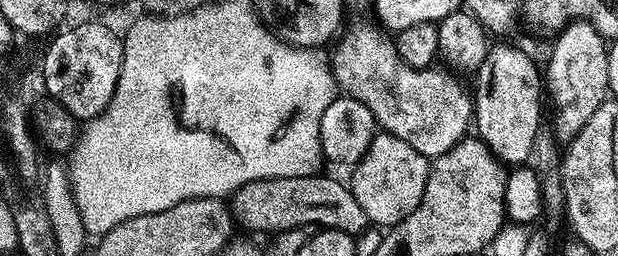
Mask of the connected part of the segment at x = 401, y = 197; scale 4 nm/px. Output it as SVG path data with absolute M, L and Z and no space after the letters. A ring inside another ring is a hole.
M387 133L375 134L365 155L350 171L352 192L358 197L358 205L362 205L369 224L387 229L410 217L410 213L418 209L418 201L422 201L429 166L430 159L401 138Z

